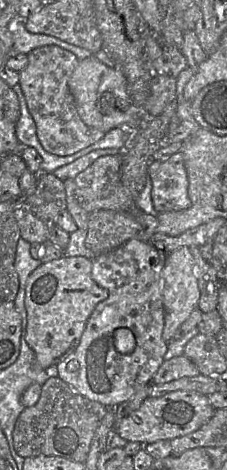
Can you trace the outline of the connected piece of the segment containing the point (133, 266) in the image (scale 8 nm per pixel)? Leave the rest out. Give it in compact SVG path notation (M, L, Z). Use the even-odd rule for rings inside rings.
M130 239L122 246L96 256L92 260L92 279L108 290L108 298L98 303L90 315L77 349L58 363L58 377L86 398L101 403L107 408L129 401L143 386L152 383L152 378L164 362L168 342L163 337L164 305L162 270L169 253L157 249L149 241ZM118 328L132 331L136 347L132 353L121 354L114 346L114 332Z

